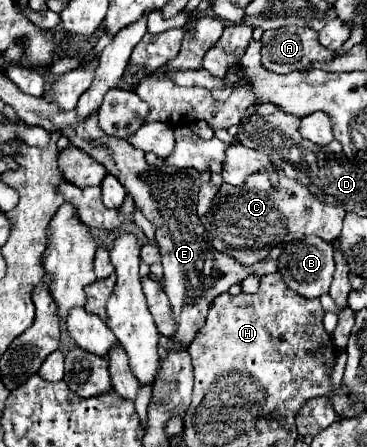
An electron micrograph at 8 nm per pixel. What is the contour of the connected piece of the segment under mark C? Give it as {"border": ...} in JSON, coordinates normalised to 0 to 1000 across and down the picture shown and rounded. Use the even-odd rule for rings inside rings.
{"border":[[[687,389],[654,421],[605,412],[578,452],[578,470],[550,488],[550,501],[589,559],[632,568],[654,591],[692,591],[719,582],[747,550],[812,537],[817,528],[861,523],[877,537],[905,541],[932,515],[937,483],[937,465],[877,456],[807,403],[763,394],[763,416],[747,421],[719,389]]]}

